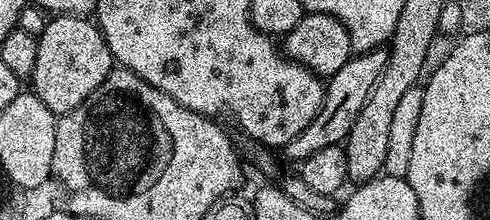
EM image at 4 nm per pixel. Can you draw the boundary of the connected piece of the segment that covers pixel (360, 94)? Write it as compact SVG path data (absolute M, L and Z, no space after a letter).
M385 48L368 50L365 54L354 53L353 57L347 60L347 64L343 64L343 68L339 68L339 72L332 74L325 82L325 99L319 112L315 112L315 120L311 120L311 124L307 124L307 128L303 128L303 132L299 132L299 136L295 136L295 140L291 140L283 147L284 157L286 159L289 157L293 164L300 164L304 158L311 156L311 152L319 152L319 148L342 145L348 133L351 132L360 109L371 96L376 81L379 80L380 74L387 64L388 56L388 49Z

